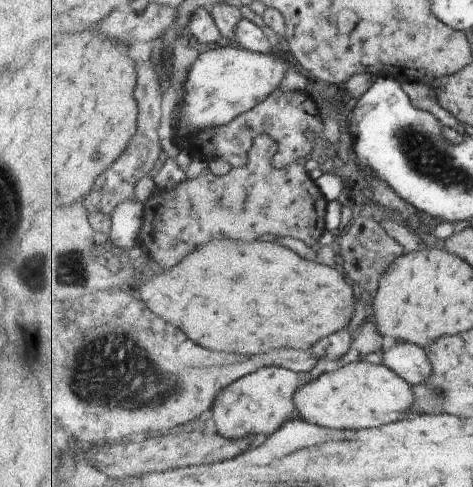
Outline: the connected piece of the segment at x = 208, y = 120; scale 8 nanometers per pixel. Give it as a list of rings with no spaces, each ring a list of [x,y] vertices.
[[[284,42],[280,45],[281,49],[265,54],[226,43],[196,56],[196,61],[188,72],[183,104],[175,112],[177,130],[191,134],[197,130],[203,131],[203,128],[224,126],[240,114],[255,108],[257,104],[265,102],[273,92],[279,90],[281,80],[293,68],[284,54]]]

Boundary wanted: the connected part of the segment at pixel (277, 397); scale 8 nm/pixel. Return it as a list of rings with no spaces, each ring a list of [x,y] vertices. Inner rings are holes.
[[[263,366],[252,374],[226,386],[215,396],[209,415],[215,422],[215,432],[229,438],[239,440],[242,438],[273,436],[281,426],[287,422],[300,418],[301,412],[295,404],[295,394],[301,386],[309,384],[311,374],[294,372],[280,366]]]

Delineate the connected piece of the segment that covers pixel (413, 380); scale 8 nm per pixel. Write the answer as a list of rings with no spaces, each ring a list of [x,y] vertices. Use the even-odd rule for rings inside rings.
[[[396,342],[382,356],[382,364],[391,368],[412,385],[421,386],[433,376],[433,364],[428,351],[411,342]]]

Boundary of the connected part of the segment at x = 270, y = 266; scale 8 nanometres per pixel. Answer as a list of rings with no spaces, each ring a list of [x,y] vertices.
[[[211,240],[185,256],[177,266],[139,280],[137,291],[146,305],[169,324],[185,330],[189,338],[211,350],[225,350],[235,354],[261,354],[269,348],[293,346],[311,348],[321,338],[347,328],[355,312],[359,290],[342,267],[331,267],[301,258],[297,252],[265,240]]]

